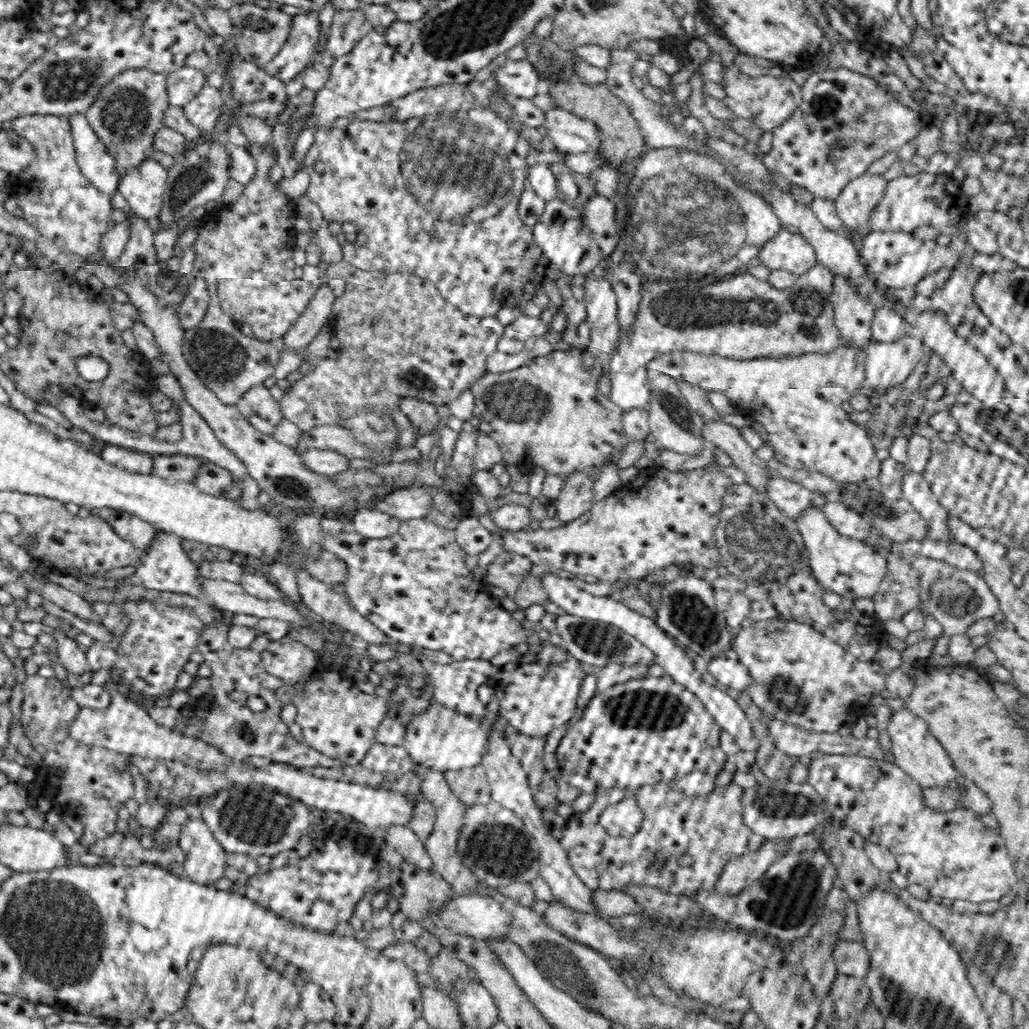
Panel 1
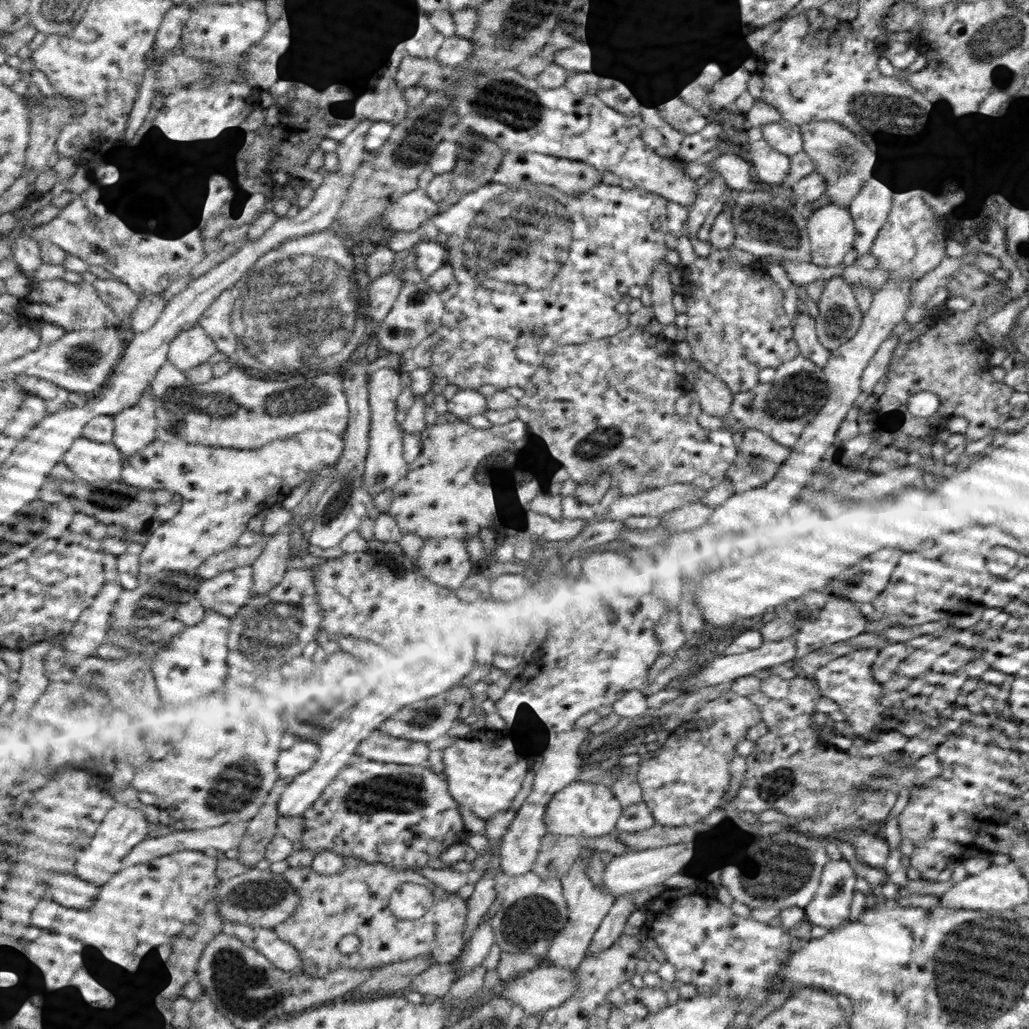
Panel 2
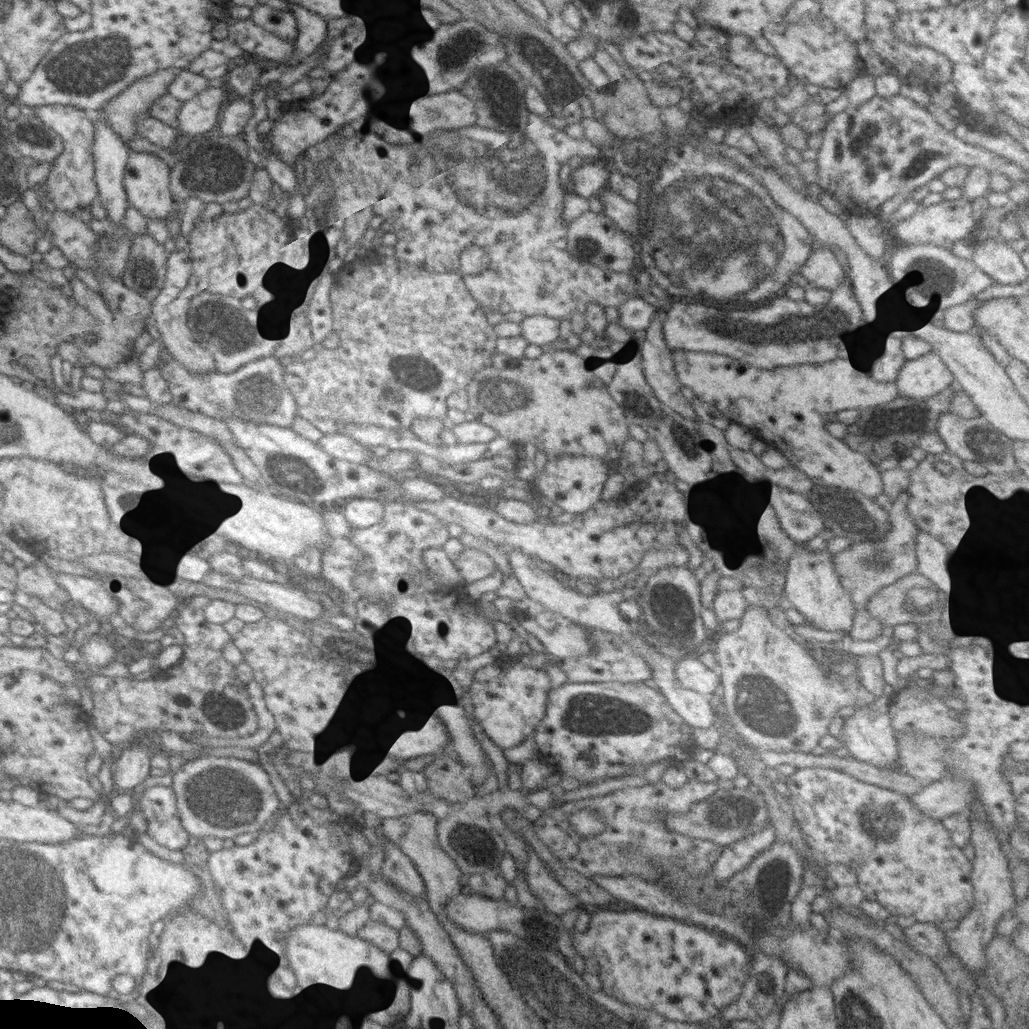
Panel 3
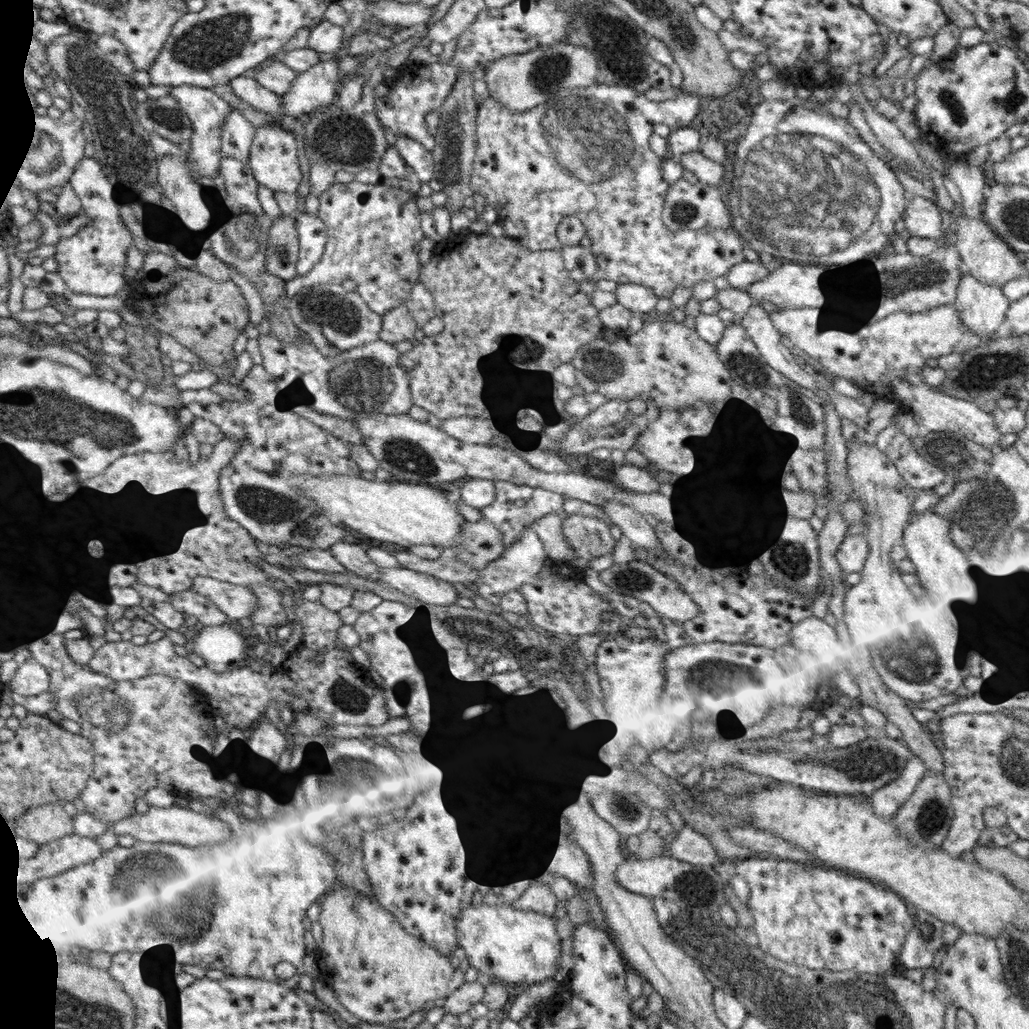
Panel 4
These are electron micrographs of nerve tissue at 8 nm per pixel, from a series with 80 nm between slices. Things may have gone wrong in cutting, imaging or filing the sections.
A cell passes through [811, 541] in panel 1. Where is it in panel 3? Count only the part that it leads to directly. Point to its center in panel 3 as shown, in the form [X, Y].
[811, 584]

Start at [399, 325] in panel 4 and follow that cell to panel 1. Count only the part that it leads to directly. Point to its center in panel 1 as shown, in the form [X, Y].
[307, 328]

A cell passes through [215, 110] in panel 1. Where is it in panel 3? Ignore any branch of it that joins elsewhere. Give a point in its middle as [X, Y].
[199, 115]

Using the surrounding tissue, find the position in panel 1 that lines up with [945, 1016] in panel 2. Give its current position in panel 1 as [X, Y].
[96, 976]

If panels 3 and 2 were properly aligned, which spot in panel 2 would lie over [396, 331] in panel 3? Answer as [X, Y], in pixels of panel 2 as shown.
[616, 403]

